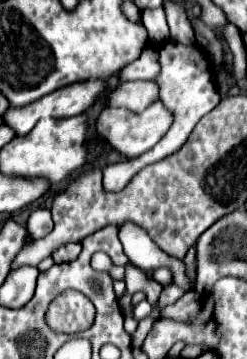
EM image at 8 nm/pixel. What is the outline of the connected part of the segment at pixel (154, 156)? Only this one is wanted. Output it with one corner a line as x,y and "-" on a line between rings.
167,41
163,43
161,47
157,47
159,51
159,61
161,61
161,73
159,77
155,79
161,87
161,101
165,107
169,107
169,111
173,111
175,115
175,121
173,121
173,127
171,131
147,153
135,157
135,159
129,159
125,163
115,163
115,165
109,165
103,169
103,187
105,191
121,191
137,171
141,171
143,167
151,165
151,163
157,163
169,155
173,155
175,151
179,151
183,147
183,143
187,141
189,133
193,131
193,127
197,125
197,121
207,115
213,107
219,105
221,101
221,95
219,95
219,89
217,85
213,83
213,75
211,75
211,65
209,65
209,55
203,53
197,45
193,47
183,47
179,43
173,43
173,41

